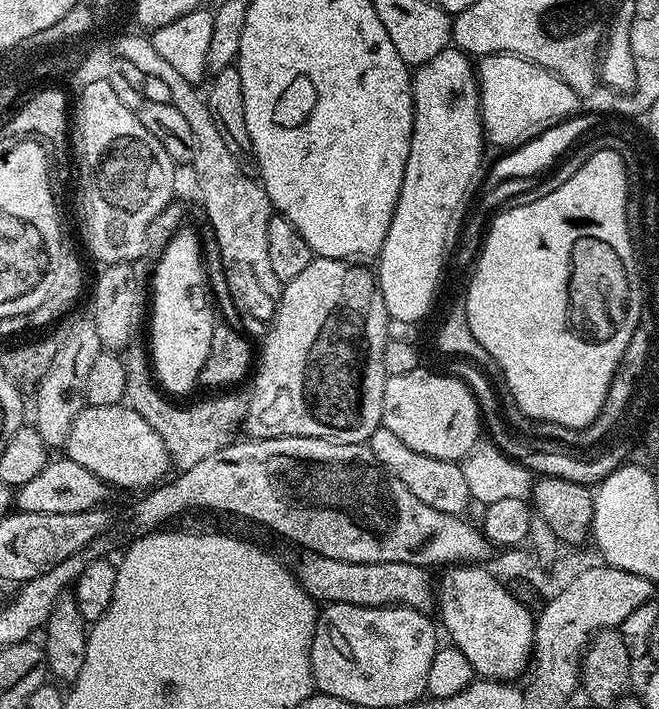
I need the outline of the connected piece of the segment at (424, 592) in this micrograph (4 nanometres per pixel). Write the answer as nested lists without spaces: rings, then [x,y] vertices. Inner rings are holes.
[[[317,552],[299,553],[294,575],[298,583],[321,605],[353,604],[354,606],[386,606],[401,604],[419,612],[428,612],[434,604],[434,576],[427,568],[410,562],[342,562]]]

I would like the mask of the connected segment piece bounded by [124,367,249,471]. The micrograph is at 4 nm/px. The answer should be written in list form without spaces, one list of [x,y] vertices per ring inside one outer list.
[[[145,368],[131,373],[131,382],[124,391],[126,404],[141,415],[159,434],[167,448],[171,463],[179,471],[193,467],[195,463],[210,458],[210,455],[216,453],[218,449],[230,444],[234,438],[232,434],[236,433],[239,427],[241,429],[247,421],[249,414],[247,391],[224,390],[219,394],[209,395],[212,396],[209,400],[200,400],[190,407],[174,406],[172,404],[174,402],[154,383],[149,369]]]

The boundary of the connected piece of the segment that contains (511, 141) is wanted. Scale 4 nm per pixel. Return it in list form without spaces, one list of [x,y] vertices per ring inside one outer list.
[[[501,54],[483,57],[478,64],[478,83],[484,134],[487,143],[497,144],[500,150],[511,150],[528,143],[581,111],[581,93],[575,92],[556,73],[520,56]]]

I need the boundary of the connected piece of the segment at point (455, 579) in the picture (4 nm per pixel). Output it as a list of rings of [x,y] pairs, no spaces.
[[[479,564],[448,566],[438,576],[438,608],[440,620],[451,643],[470,661],[477,677],[489,680],[512,680],[525,675],[536,633],[529,605],[518,599],[515,591],[507,592],[502,581]]]

